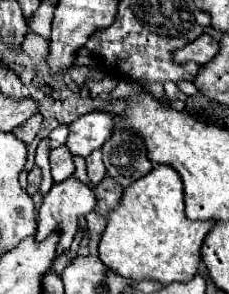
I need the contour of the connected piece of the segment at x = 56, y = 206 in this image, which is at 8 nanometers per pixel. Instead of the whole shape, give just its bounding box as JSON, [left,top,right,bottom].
[37,177,95,255]

